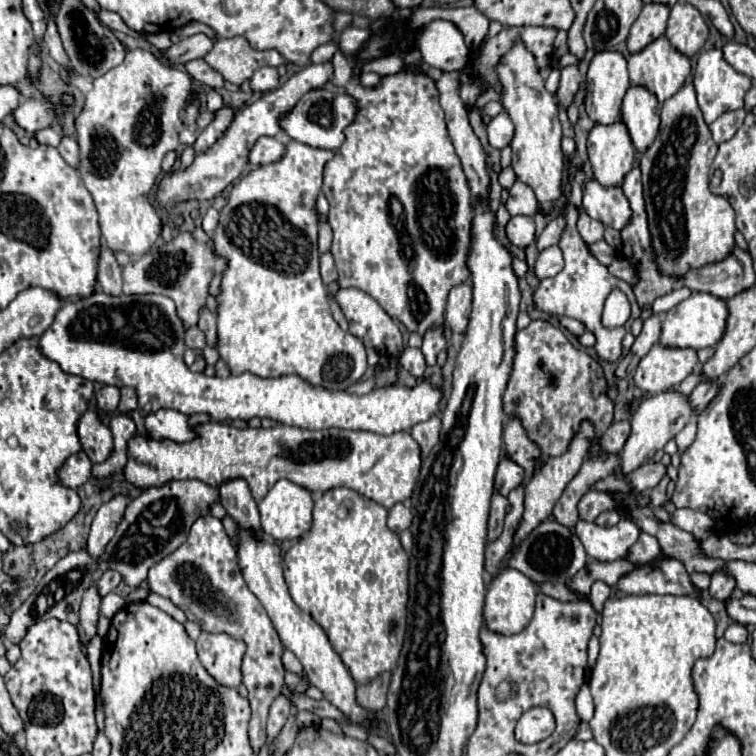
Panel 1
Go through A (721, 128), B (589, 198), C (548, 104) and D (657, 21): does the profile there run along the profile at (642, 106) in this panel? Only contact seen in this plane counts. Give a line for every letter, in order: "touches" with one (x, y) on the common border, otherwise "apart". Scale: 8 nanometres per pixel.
A: apart
B: apart
C: apart
D: apart

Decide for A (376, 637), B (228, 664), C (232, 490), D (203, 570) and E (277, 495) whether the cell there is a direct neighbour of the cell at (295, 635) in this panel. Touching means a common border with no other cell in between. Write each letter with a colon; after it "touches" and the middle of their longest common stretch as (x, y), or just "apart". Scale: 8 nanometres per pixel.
A: touches (316, 623)
B: apart
C: touches (251, 527)
D: touches (258, 599)
E: touches (271, 539)

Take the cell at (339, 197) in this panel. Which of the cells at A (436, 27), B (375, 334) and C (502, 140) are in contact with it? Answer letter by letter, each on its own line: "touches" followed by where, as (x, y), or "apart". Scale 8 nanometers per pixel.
A: touches (421, 56)
B: touches (375, 300)
C: apart

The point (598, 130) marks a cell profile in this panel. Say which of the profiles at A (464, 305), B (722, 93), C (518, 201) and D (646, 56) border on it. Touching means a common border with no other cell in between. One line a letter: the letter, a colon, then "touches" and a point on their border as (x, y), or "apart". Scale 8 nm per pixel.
A: apart
B: apart
C: apart
D: apart

